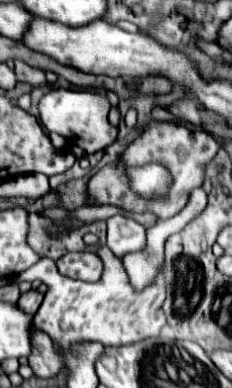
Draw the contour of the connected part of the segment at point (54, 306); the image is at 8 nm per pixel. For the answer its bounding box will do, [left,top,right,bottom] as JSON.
[18,246,166,352]

